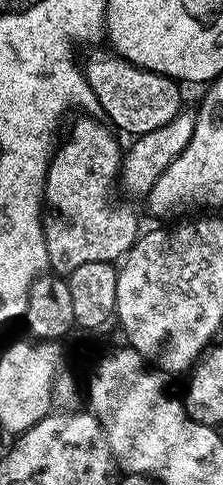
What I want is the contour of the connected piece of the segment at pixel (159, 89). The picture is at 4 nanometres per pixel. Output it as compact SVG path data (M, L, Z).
M105 49L104 50L93 50L90 52L86 60L83 60L83 78L87 87L87 84L90 90L93 92L98 104L101 106L102 110L106 115L104 117L120 132L125 132L131 134L130 137L138 137L145 132L153 132L156 128L162 128L164 124L169 124L169 120L173 120L178 116L178 114L184 113L185 106L183 106L183 94L181 91L180 83L176 82L173 78L167 78L163 74L158 74L157 72L149 72L145 68L140 66L132 66L131 63L124 60L119 54L114 51Z

